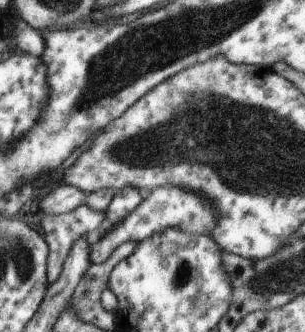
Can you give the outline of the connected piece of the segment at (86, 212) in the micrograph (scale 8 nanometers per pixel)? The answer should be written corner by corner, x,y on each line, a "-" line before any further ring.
83,203
67,213
45,214
40,219
49,248
46,269
49,286
59,277
74,243
78,239
94,236
105,216
106,211
94,210

